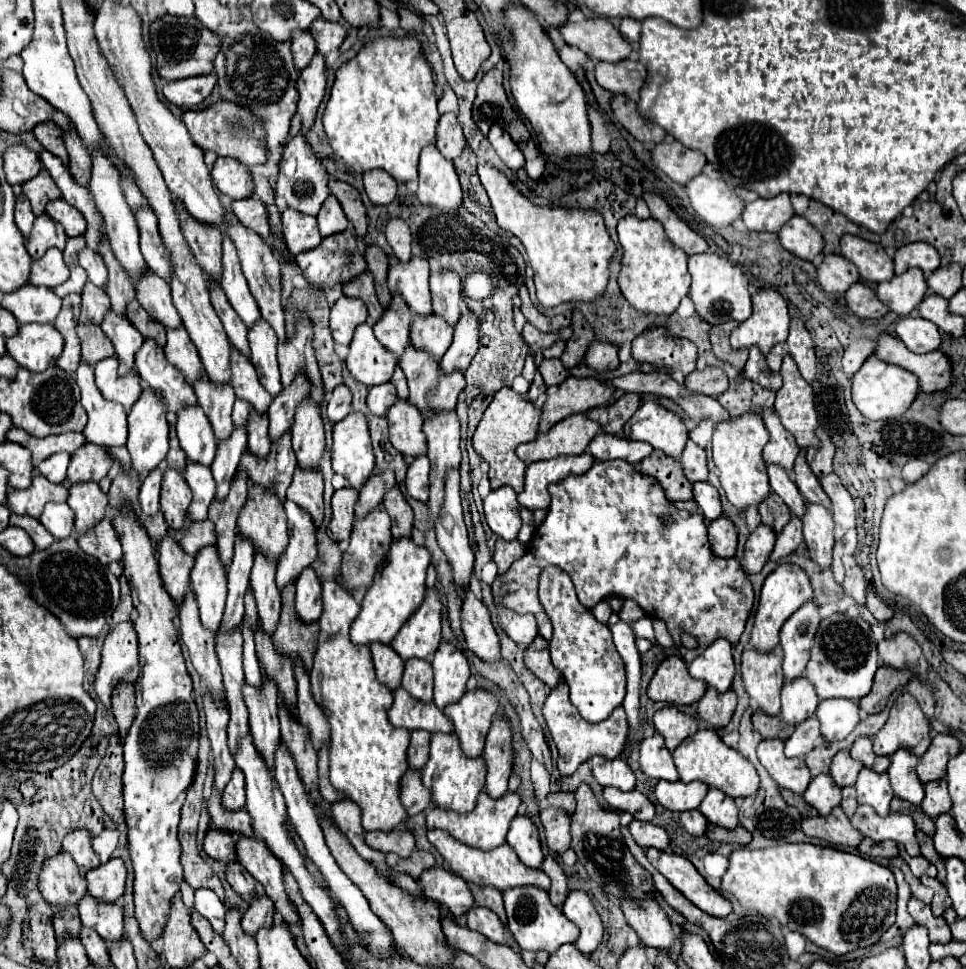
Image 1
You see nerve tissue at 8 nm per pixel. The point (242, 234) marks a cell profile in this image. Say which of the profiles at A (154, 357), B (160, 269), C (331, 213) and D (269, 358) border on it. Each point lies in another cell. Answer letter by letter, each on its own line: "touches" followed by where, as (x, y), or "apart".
A: apart
B: apart
C: apart
D: touches (271, 328)

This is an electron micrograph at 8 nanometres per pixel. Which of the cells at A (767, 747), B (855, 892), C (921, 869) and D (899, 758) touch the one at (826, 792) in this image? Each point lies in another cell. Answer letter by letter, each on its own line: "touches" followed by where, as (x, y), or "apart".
A: touches (807, 786)
B: apart
C: apart
D: apart

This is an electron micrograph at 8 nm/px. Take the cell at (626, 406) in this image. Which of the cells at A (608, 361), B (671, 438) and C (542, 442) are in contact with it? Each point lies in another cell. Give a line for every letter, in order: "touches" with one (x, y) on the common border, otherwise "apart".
A: apart
B: touches (631, 417)
C: touches (594, 420)

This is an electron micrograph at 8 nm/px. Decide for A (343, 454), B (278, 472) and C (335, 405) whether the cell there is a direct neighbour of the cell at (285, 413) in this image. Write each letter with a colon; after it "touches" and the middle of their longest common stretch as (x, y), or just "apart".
A: apart
B: touches (280, 436)
C: apart

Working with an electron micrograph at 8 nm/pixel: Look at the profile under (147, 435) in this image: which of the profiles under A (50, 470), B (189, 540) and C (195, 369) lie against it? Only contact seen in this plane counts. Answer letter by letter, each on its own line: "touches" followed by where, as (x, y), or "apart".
A: apart
B: apart
C: apart

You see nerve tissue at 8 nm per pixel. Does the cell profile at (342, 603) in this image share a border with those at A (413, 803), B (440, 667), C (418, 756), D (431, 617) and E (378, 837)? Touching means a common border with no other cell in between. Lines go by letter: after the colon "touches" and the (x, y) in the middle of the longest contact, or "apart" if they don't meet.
A: touches (399, 793)
B: apart
C: touches (407, 749)
D: apart
E: touches (384, 830)

